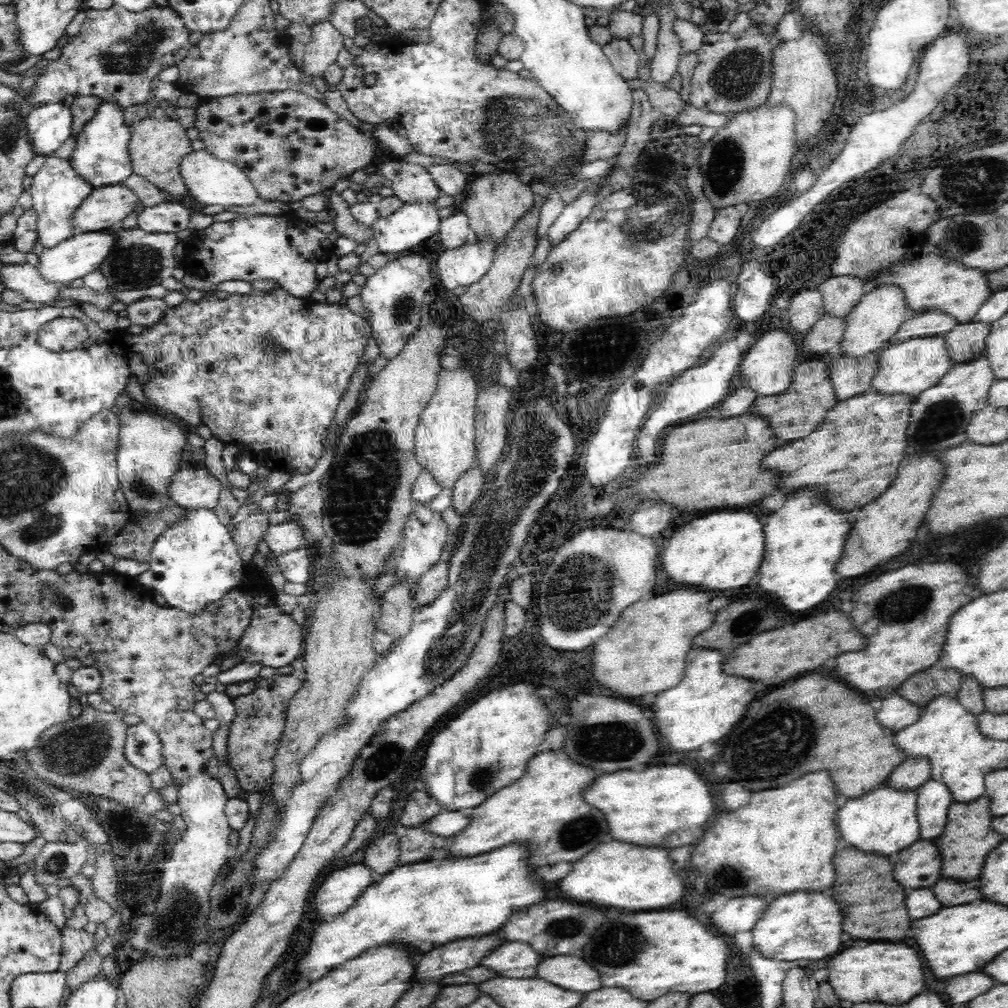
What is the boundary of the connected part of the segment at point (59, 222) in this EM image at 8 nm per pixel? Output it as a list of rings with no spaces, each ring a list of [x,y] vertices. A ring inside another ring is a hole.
[[[47,156],[40,170],[33,176],[29,192],[37,218],[37,233],[44,248],[58,246],[60,242],[72,237],[72,212],[84,202],[92,192],[92,187],[72,168],[70,158],[60,159]]]

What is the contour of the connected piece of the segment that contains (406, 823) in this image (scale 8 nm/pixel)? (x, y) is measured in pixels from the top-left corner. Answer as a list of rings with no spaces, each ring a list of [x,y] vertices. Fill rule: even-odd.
[[[418,787],[409,794],[398,824],[401,829],[418,826],[440,814],[442,809],[440,803],[430,797],[428,791]]]

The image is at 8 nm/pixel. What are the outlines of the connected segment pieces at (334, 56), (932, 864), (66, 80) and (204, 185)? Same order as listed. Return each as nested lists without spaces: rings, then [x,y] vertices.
[[[330,21],[311,30],[314,40],[306,44],[304,62],[301,70],[303,82],[312,82],[314,78],[324,78],[326,70],[337,62],[343,46],[344,38],[334,29]]]
[[[919,839],[894,857],[894,879],[907,890],[931,887],[940,876],[940,849],[934,840]]]
[[[154,4],[150,6],[147,10],[130,12],[120,6],[113,5],[109,10],[93,10],[86,9],[86,20],[80,30],[78,36],[70,37],[68,44],[62,48],[62,56],[58,58],[58,60],[52,61],[50,66],[46,66],[46,70],[44,70],[44,74],[42,76],[38,76],[38,80],[36,80],[36,86],[34,86],[34,92],[32,94],[28,94],[28,96],[32,96],[32,100],[30,102],[22,102],[22,104],[18,104],[15,106],[15,103],[8,102],[9,108],[13,110],[13,112],[17,112],[17,114],[21,118],[27,118],[36,110],[36,108],[42,108],[42,105],[50,104],[51,102],[62,102],[68,94],[73,94],[74,96],[96,96],[100,97],[102,100],[111,99],[112,102],[118,102],[119,106],[126,109],[129,106],[134,104],[146,104],[149,105],[150,102],[150,92],[154,89],[154,86],[157,82],[158,74],[160,74],[161,70],[164,68],[168,68],[169,65],[176,65],[180,63],[189,52],[189,48],[191,46],[189,42],[190,31],[184,27],[184,20],[176,11],[172,10],[170,6],[166,8],[161,8]]]
[[[206,149],[193,150],[190,154],[185,154],[179,162],[179,167],[184,184],[188,187],[189,196],[200,205],[218,204],[218,206],[229,207],[248,206],[259,202],[256,187],[248,180],[246,173],[234,163],[216,158]]]

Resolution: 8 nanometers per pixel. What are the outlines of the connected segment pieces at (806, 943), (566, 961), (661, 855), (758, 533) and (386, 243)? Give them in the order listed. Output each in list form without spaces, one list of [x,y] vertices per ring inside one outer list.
[[[794,891],[775,896],[752,928],[752,946],[773,961],[820,962],[820,958],[836,952],[842,946],[842,922],[844,916],[840,905],[829,891]]]
[[[554,955],[554,958],[542,960],[536,968],[538,978],[544,978],[566,990],[592,992],[602,988],[600,974],[596,974],[596,970],[592,970],[592,966],[578,956]]]
[[[604,842],[596,846],[592,852],[588,852],[582,860],[578,860],[572,868],[572,872],[560,880],[560,890],[568,896],[568,900],[588,906],[616,906],[626,910],[658,910],[664,906],[670,906],[678,902],[684,896],[686,884],[684,878],[674,872],[674,862],[670,856],[670,850],[648,850],[642,846],[628,846],[626,842]]]
[[[722,510],[696,518],[662,548],[664,570],[676,584],[702,588],[705,592],[746,586],[764,558],[764,526],[756,514],[744,510]]]
[[[434,202],[404,203],[391,215],[377,218],[371,229],[379,252],[385,255],[412,252],[414,246],[436,238],[441,220]]]

